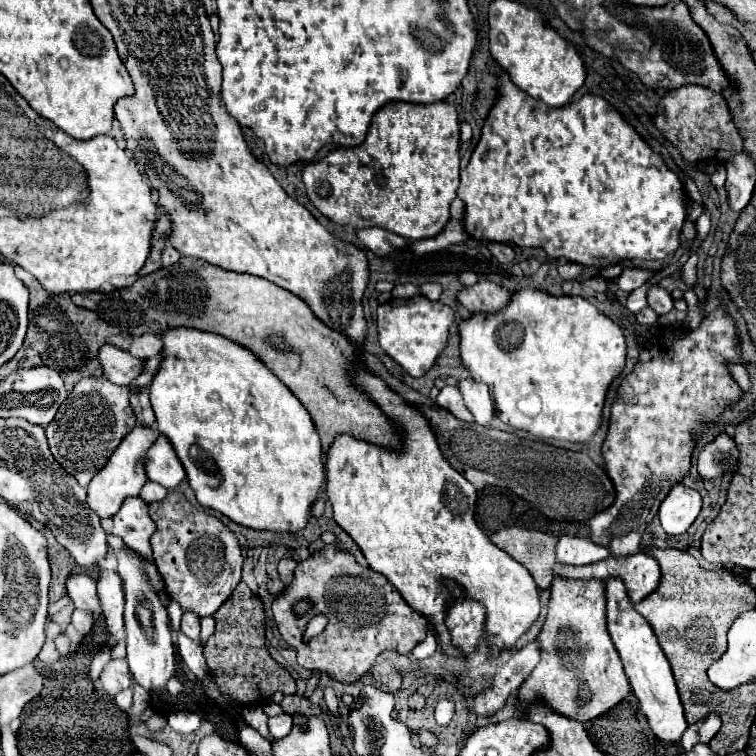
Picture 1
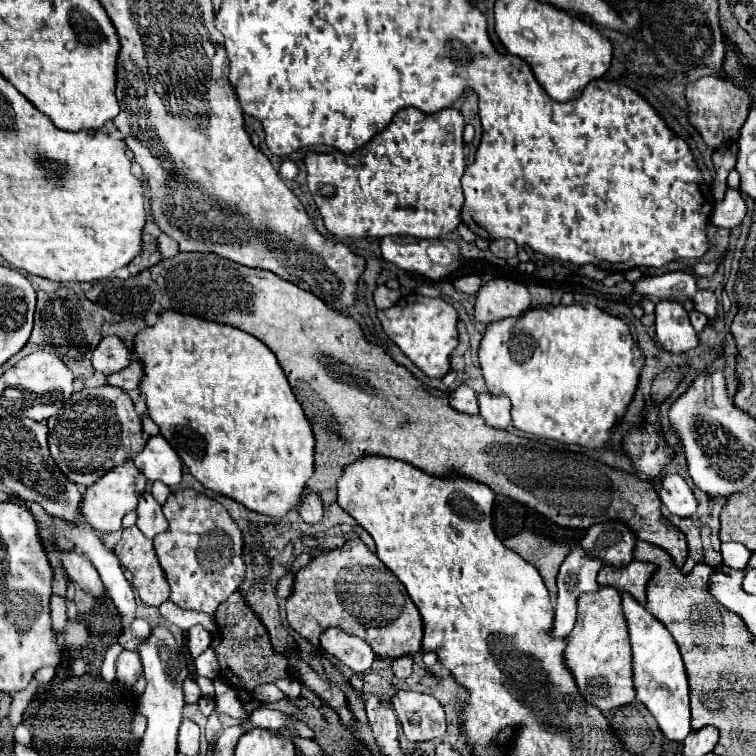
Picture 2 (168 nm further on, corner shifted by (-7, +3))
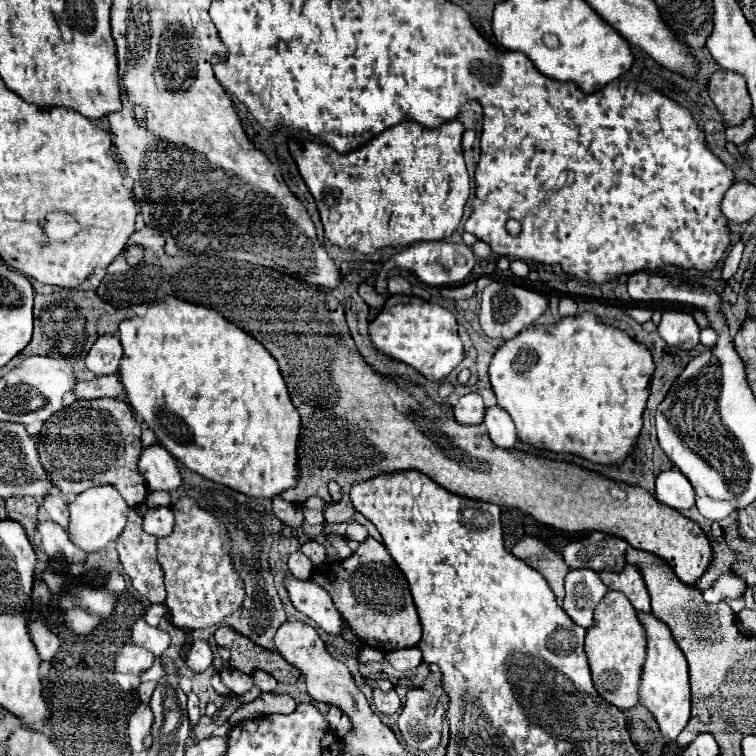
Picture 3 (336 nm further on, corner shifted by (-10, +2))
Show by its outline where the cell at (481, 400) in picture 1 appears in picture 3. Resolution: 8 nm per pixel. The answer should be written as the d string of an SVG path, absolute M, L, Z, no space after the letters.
M498 406L486 408L484 424L488 428L490 440L496 446L500 446L500 448L514 448L516 432L514 432L514 422L510 420L510 414L502 412L502 408L498 408Z

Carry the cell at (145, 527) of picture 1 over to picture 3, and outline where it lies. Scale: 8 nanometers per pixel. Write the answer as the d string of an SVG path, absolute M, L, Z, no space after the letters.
M170 508L148 510L144 516L144 530L156 538L164 538L174 528L174 514Z

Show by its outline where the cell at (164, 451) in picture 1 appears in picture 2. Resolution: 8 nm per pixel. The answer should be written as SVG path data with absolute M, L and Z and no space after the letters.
M163 435L151 437L143 451L133 457L133 463L149 481L163 481L169 487L181 483L183 463Z

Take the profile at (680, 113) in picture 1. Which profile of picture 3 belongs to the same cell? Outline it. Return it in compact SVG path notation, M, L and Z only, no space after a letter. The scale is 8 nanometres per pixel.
M718 70L710 76L708 92L716 108L724 114L728 126L738 126L752 114L752 100L744 76L728 70Z

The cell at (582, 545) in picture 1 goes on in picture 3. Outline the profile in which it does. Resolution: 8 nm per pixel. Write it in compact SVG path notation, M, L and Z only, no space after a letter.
M590 568L570 570L566 576L566 598L562 608L580 626L588 628L592 624L592 614L598 602L606 596L608 588L602 584L596 572Z

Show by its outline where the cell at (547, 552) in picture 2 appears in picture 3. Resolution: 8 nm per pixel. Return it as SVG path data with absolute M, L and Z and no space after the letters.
M532 536L522 538L512 548L512 554L516 558L524 560L534 570L538 570L546 578L546 582L550 584L552 592L556 594L556 600L562 604L562 600L564 600L564 576L570 570L570 568L566 568L566 562L562 560L562 556Z

